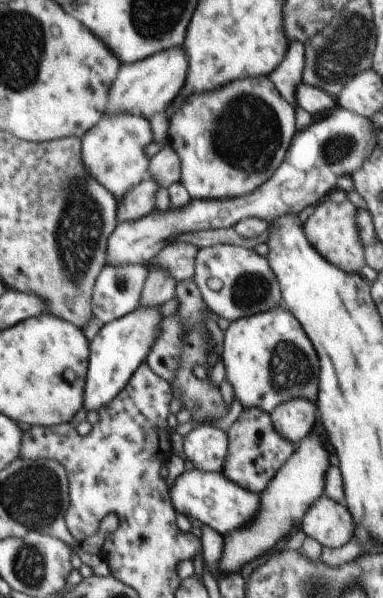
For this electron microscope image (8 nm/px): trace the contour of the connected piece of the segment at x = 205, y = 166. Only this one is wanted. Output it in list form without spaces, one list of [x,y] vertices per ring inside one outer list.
[[[269,77],[233,81],[213,93],[191,93],[179,107],[170,118],[169,146],[181,161],[180,183],[191,200],[230,200],[254,192],[273,177],[297,131],[295,109],[279,95]]]

